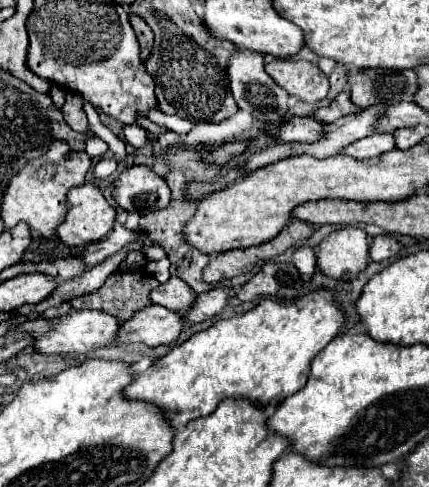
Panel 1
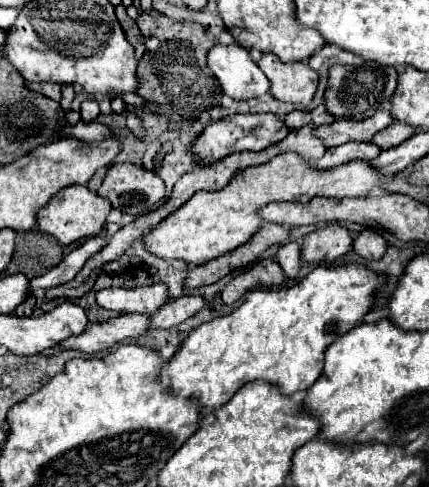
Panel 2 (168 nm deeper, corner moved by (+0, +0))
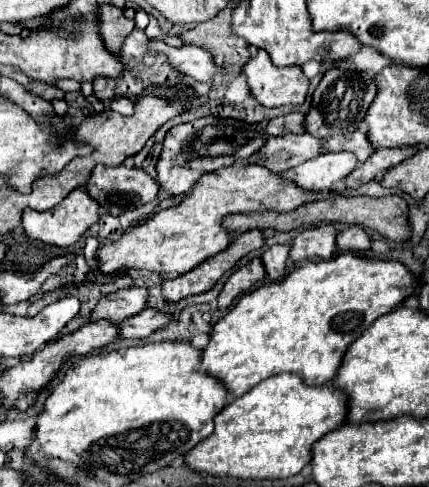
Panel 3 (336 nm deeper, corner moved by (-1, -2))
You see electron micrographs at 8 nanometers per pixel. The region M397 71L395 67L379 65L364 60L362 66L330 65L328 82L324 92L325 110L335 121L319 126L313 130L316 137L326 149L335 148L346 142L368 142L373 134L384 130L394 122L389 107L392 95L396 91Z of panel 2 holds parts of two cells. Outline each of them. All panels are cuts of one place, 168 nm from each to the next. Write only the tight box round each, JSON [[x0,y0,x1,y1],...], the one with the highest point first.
[[324,60,397,121],[313,111,394,149]]

